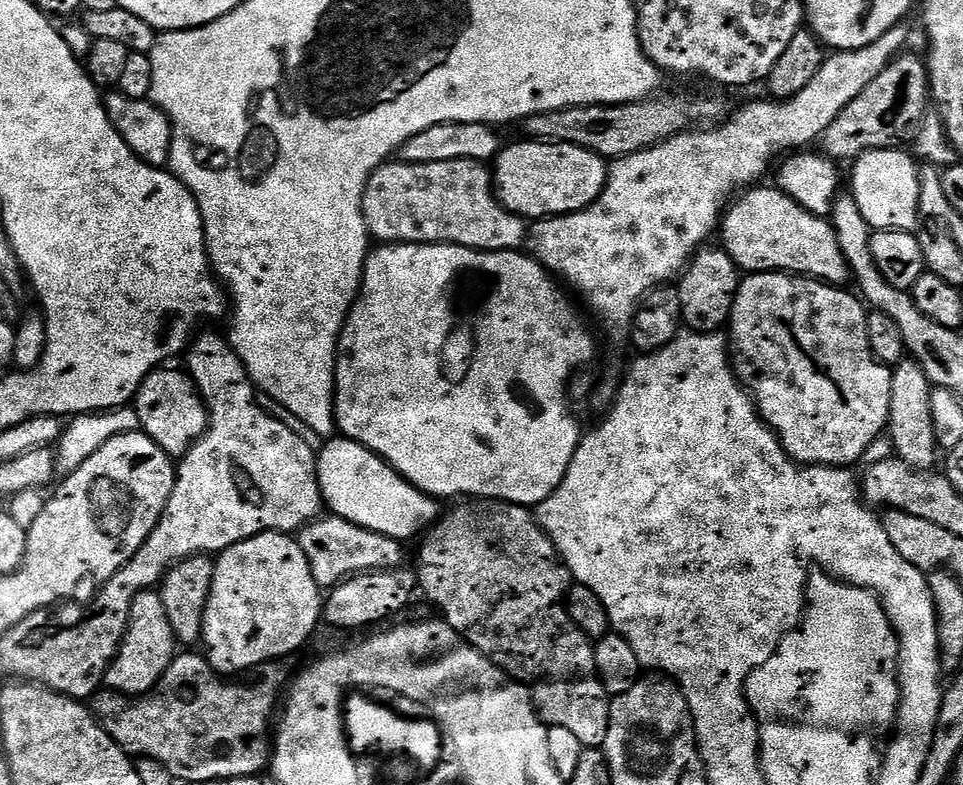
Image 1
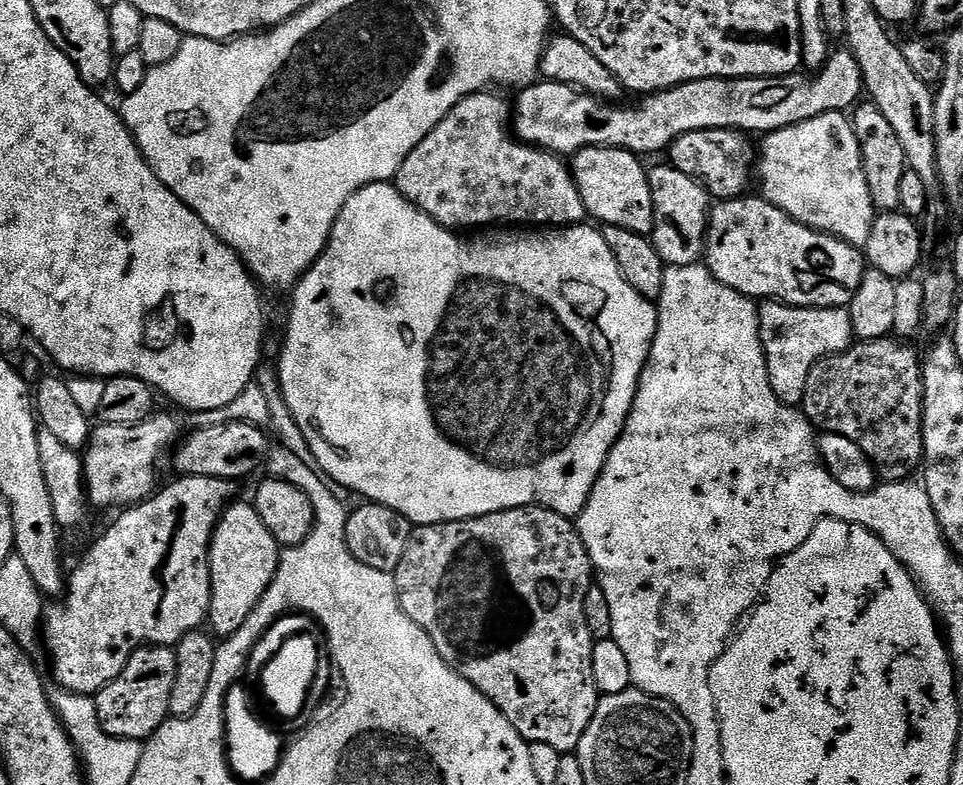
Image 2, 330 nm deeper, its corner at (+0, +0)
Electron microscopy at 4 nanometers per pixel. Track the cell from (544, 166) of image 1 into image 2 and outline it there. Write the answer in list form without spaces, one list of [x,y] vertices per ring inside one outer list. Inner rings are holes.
[[[583,148],[571,157],[572,177],[582,194],[585,213],[601,225],[622,226],[639,236],[652,230],[652,195],[641,157],[624,148]]]

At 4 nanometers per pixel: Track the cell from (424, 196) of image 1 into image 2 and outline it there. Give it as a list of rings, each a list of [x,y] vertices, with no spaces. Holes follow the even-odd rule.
[[[485,90],[464,96],[462,102],[458,102],[458,106],[454,106],[454,110],[450,110],[450,114],[446,114],[446,118],[442,118],[442,122],[438,122],[438,126],[433,132],[426,134],[426,138],[422,138],[422,142],[418,142],[418,146],[414,146],[414,150],[410,150],[410,154],[400,164],[400,169],[396,171],[394,177],[395,188],[415,208],[422,210],[427,216],[434,218],[434,222],[438,222],[449,230],[461,230],[460,228],[476,228],[472,230],[480,230],[483,229],[480,228],[483,224],[492,224],[488,226],[571,226],[585,223],[586,213],[582,202],[582,194],[578,194],[571,167],[556,153],[545,152],[544,149],[537,148],[531,144],[521,144],[519,140],[515,139],[510,131],[509,101],[507,104],[496,92],[499,91]]]

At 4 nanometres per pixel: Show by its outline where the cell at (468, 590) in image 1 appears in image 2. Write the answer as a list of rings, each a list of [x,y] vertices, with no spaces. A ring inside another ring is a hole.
[[[511,508],[485,516],[475,516],[469,520],[451,520],[445,524],[421,524],[413,527],[410,542],[406,542],[406,554],[402,554],[402,562],[398,562],[395,570],[396,593],[402,610],[418,625],[434,642],[438,654],[452,667],[470,686],[474,686],[518,730],[518,734],[529,744],[545,744],[554,746],[561,754],[575,753],[580,745],[582,734],[586,734],[586,726],[594,718],[594,710],[598,706],[601,695],[594,682],[594,662],[592,661],[593,638],[590,630],[586,630],[585,611],[582,610],[586,590],[594,587],[594,573],[590,554],[576,533],[575,523],[562,514],[554,514],[549,508]]]

